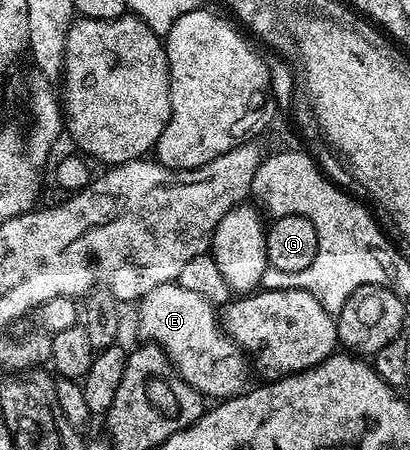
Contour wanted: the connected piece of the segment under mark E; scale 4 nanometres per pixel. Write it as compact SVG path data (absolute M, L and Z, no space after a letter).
M169 282L152 288L152 292L140 299L136 309L138 330L146 337L143 339L166 353L174 369L193 390L207 399L214 398L210 400L225 400L247 389L247 355L226 335L219 311L204 296L180 288L177 282Z

